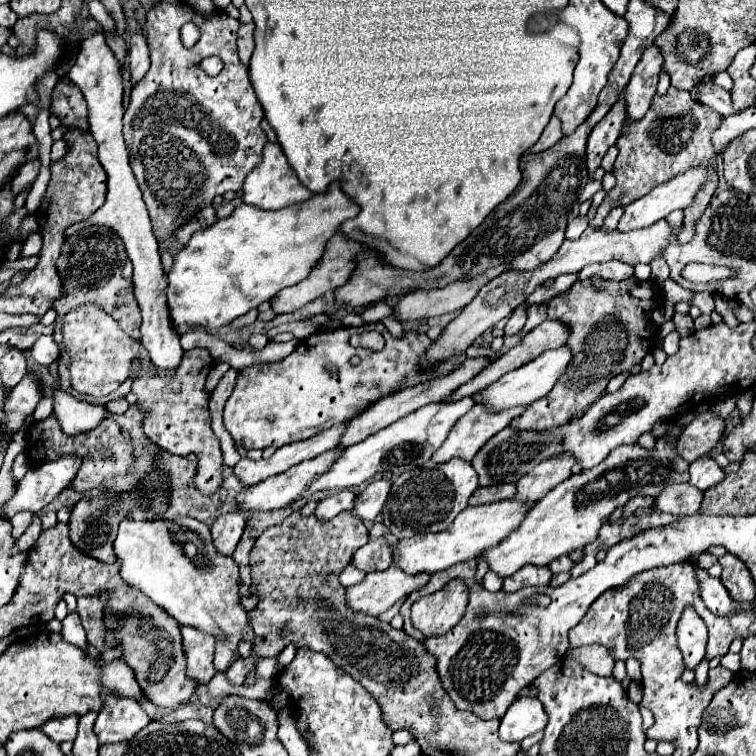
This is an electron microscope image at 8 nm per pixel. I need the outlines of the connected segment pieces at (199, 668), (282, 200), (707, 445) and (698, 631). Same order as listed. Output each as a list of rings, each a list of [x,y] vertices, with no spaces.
[[[181,626],[181,634],[187,656],[187,674],[197,682],[207,684],[217,672],[211,662],[215,638],[207,638],[207,634],[199,634],[199,630],[191,630],[191,626]]]
[[[267,142],[265,148],[263,148],[263,162],[245,178],[245,184],[243,184],[243,202],[245,204],[253,204],[253,206],[259,206],[263,210],[279,210],[283,206],[289,206],[289,204],[297,204],[297,202],[305,202],[313,196],[311,190],[307,190],[295,170],[291,170],[281,146],[275,142]]]
[[[713,410],[701,412],[681,432],[679,442],[677,442],[679,454],[687,462],[693,462],[699,456],[709,454],[717,446],[717,442],[723,438],[723,434],[725,434],[725,420]]]
[[[691,606],[683,610],[683,616],[677,626],[677,642],[683,652],[685,668],[695,670],[705,655],[708,640],[708,629],[705,622],[695,614]]]

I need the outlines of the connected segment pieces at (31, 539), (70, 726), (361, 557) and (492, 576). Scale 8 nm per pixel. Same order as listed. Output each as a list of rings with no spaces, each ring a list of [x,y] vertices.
[[[34,514],[32,523],[15,543],[11,554],[16,554],[19,550],[29,550],[37,541],[42,531],[40,518]]]
[[[65,716],[65,718],[53,718],[41,726],[41,730],[55,742],[75,740],[75,734],[79,730],[79,716]]]
[[[385,536],[369,540],[355,556],[353,564],[363,570],[363,572],[375,572],[375,570],[385,570],[391,564],[391,544],[387,542]]]
[[[489,570],[483,579],[483,586],[491,592],[497,592],[502,589],[503,579],[493,571]]]

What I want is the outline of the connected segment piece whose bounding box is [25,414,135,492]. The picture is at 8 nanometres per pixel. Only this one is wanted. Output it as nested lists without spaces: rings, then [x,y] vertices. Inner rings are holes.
[[[51,414],[49,418],[33,422],[29,426],[25,454],[27,454],[27,458],[33,466],[39,466],[43,462],[51,462],[51,460],[61,458],[61,456],[79,456],[81,458],[81,468],[69,484],[69,488],[73,488],[75,492],[93,490],[93,488],[101,486],[105,480],[113,480],[121,474],[127,474],[129,466],[135,464],[131,436],[113,418],[103,418],[103,422],[95,430],[89,430],[87,434],[67,436],[67,434],[63,434],[55,414]]]

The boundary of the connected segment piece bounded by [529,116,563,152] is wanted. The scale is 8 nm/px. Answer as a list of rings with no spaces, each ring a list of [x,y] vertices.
[[[553,116],[551,120],[549,120],[549,124],[547,124],[547,128],[543,130],[543,134],[541,134],[541,138],[529,148],[531,152],[543,152],[543,150],[547,150],[547,148],[551,148],[559,138],[563,136],[563,132],[561,132],[561,122],[559,122],[559,118],[557,116]]]

